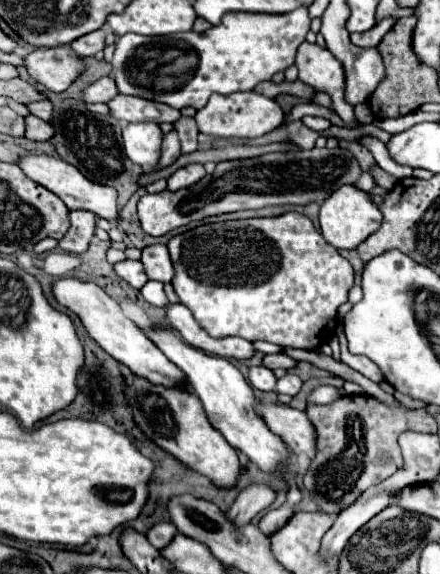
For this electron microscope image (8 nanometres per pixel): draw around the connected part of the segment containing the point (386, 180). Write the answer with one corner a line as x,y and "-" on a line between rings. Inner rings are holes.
375,167
373,171
371,171
371,175
375,177
375,181
377,181
377,185
381,185
381,187
385,187
385,189
393,189
393,185
395,185
395,177
391,177
391,175
387,175
383,169
379,169
379,167

